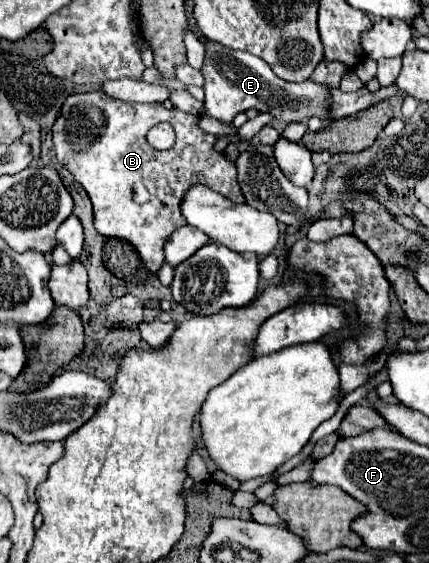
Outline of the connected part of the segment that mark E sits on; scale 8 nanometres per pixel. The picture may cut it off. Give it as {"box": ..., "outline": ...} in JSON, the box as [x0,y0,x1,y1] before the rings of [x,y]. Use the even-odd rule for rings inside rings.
{"box":[201,42,329,122],"outline":[[[205,42],[205,64],[201,66],[201,74],[205,78],[205,108],[203,112],[223,120],[233,122],[239,112],[247,108],[257,108],[259,112],[271,112],[281,122],[301,122],[307,118],[327,118],[327,98],[329,88],[313,84],[311,80],[303,82],[285,82],[273,74],[273,70],[257,56],[241,50],[225,48],[217,42]]]}

